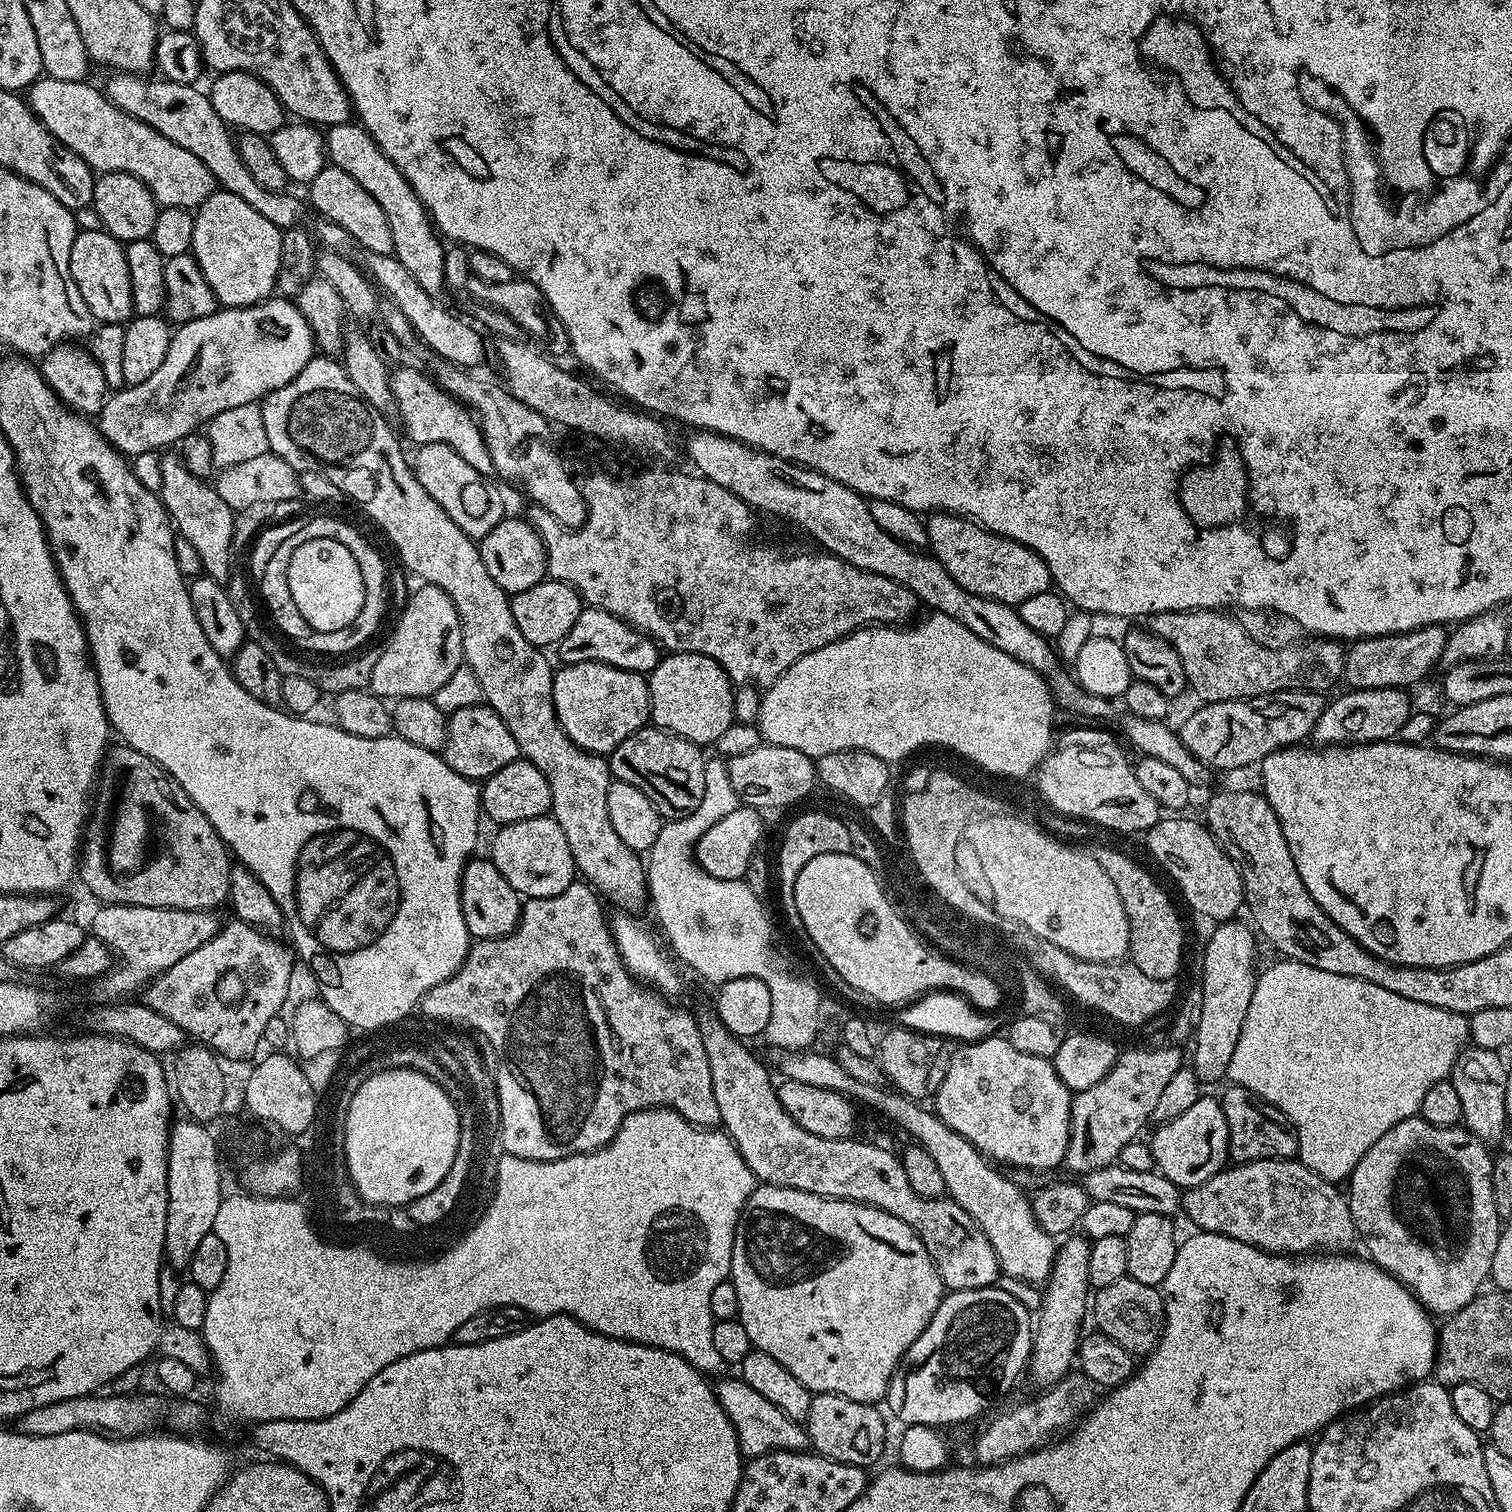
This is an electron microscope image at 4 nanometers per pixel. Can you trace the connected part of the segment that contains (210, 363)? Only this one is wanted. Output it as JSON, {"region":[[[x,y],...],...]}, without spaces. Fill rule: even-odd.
{"region":[[[269,298],[249,308],[221,307],[206,318],[179,325],[173,331],[170,350],[162,366],[146,382],[125,386],[105,399],[104,410],[98,417],[100,433],[117,452],[131,458],[137,452],[164,450],[167,444],[179,445],[186,434],[207,425],[222,410],[230,406],[246,406],[263,401],[274,390],[286,386],[307,366],[317,351],[310,322],[300,307],[288,298]]]}

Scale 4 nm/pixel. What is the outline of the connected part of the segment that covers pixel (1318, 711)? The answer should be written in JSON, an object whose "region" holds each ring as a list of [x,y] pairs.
{"region":[[[1265,692],[1262,696],[1249,696],[1243,700],[1223,700],[1222,702],[1201,703],[1197,712],[1192,712],[1178,728],[1180,741],[1209,769],[1221,768],[1224,772],[1232,772],[1235,768],[1248,768],[1259,765],[1270,754],[1280,748],[1291,748],[1307,741],[1311,737],[1318,718],[1322,718],[1326,700],[1318,692]]]}

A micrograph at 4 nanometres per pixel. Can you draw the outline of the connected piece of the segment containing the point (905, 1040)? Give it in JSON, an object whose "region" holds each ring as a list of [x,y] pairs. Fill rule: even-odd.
{"region":[[[892,1026],[892,1029],[878,1040],[878,1063],[884,1072],[885,1081],[902,1095],[917,1102],[926,1101],[927,1096],[928,1099],[935,1097],[948,1069],[950,1048],[944,1044],[947,1044],[945,1037],[915,1032],[913,1028]]]}

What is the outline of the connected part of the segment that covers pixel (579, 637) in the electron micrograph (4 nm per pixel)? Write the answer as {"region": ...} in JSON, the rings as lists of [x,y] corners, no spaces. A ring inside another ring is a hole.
{"region":[[[581,607],[578,622],[570,626],[570,634],[566,634],[559,642],[561,665],[578,662],[606,662],[610,666],[618,666],[631,672],[652,672],[662,658],[662,649],[647,632],[639,632],[624,620],[619,620],[601,608]]]}

